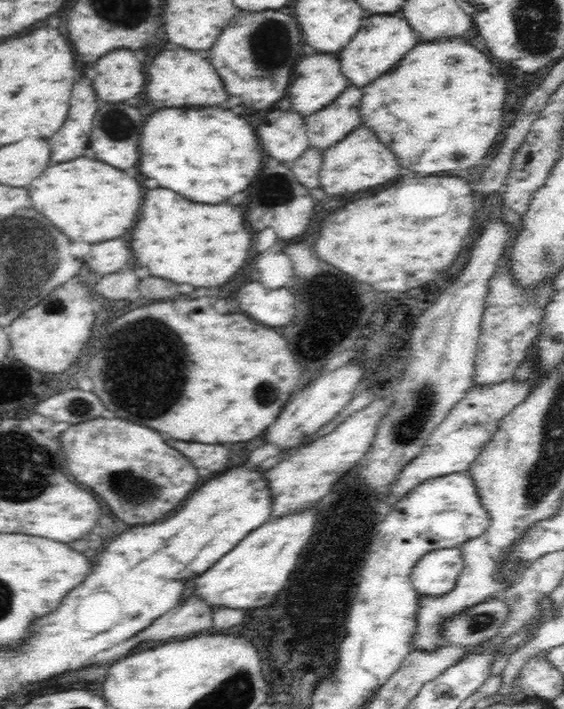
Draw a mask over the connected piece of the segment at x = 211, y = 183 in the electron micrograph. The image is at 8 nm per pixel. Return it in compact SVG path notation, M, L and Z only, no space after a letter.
M162 108L154 112L140 134L140 170L146 178L156 178L158 186L172 188L188 200L218 204L242 192L258 176L256 170L268 162L254 128L234 112L224 108L180 110Z

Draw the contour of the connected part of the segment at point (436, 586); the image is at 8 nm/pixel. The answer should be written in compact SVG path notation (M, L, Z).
M459 546L427 552L412 569L411 583L421 595L440 596L450 592L465 565Z

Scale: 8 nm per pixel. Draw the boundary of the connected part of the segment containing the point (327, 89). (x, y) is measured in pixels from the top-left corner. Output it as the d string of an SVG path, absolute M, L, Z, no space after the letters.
M312 54L304 56L296 68L293 68L294 80L288 86L288 98L292 109L298 111L300 115L308 116L327 107L333 100L336 100L350 84L348 78L340 72L338 58L334 54Z

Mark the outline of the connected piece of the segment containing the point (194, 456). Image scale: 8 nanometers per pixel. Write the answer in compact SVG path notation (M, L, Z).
M168 440L168 444L188 456L196 468L204 468L206 472L222 472L228 468L230 452L222 444L200 444L180 440Z

